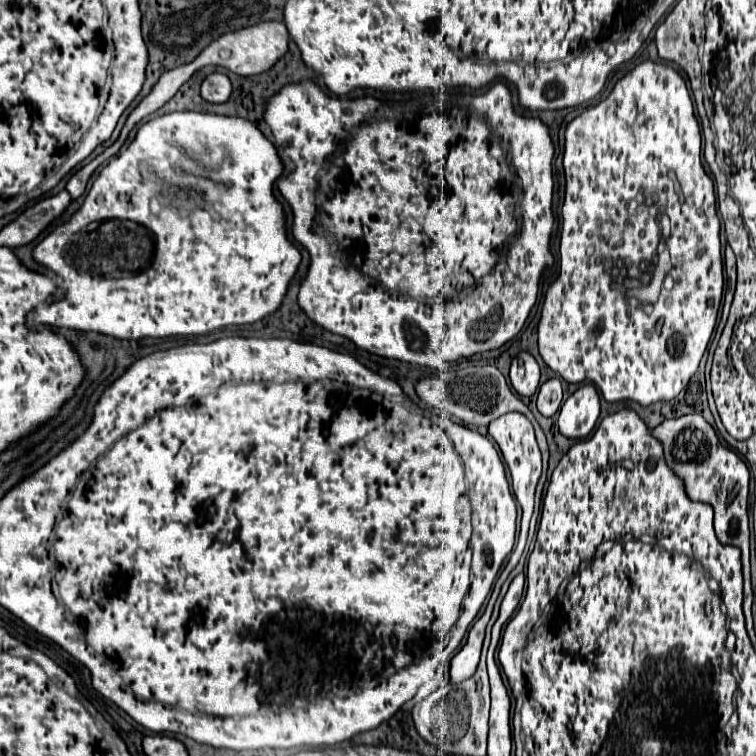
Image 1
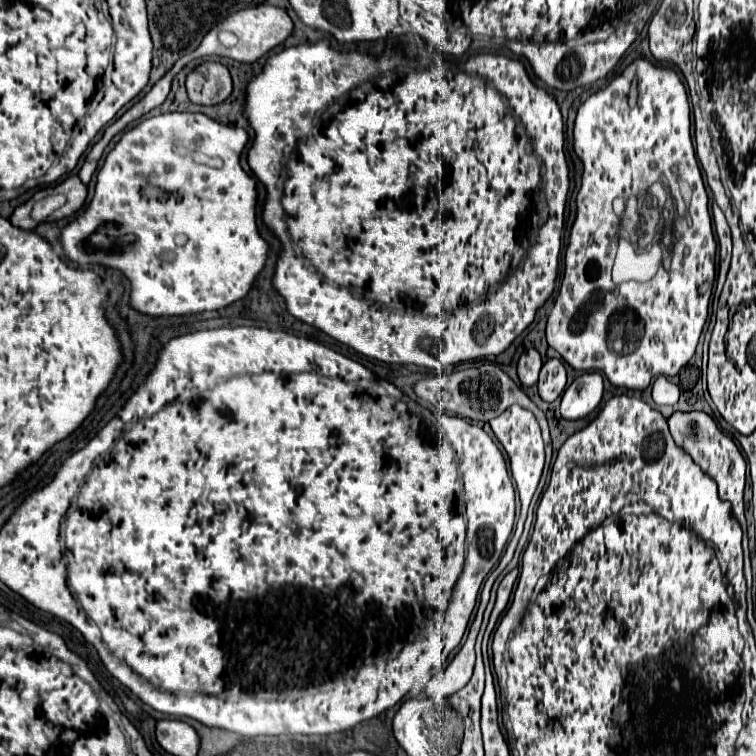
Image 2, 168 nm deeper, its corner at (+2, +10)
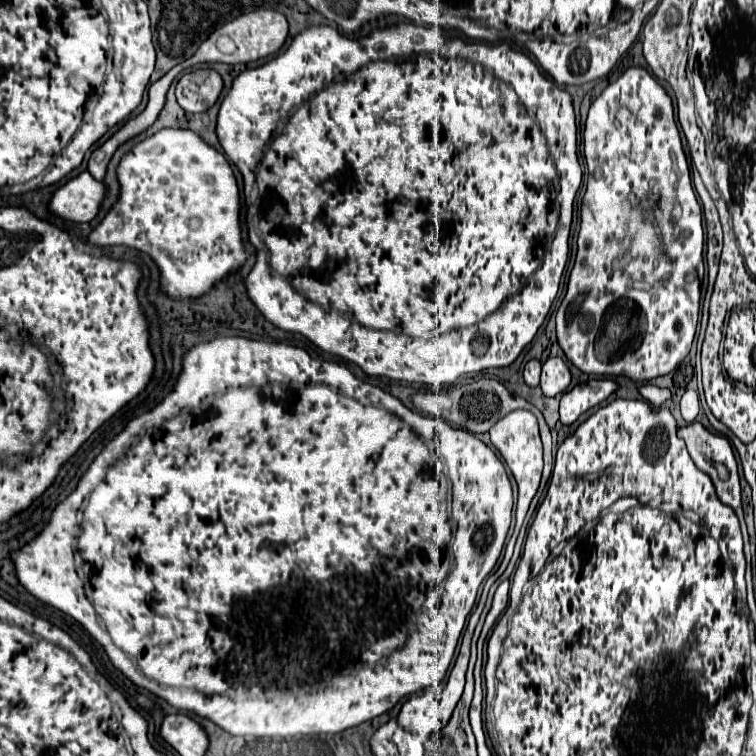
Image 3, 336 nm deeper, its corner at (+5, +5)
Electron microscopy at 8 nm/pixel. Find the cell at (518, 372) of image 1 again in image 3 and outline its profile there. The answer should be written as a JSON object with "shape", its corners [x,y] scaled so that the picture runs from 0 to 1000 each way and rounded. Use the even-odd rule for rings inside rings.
{"shape":[[[702,475],[694,488],[692,488],[692,501],[700,512],[710,512],[713,509],[713,493],[716,493],[716,480],[710,475]]]}

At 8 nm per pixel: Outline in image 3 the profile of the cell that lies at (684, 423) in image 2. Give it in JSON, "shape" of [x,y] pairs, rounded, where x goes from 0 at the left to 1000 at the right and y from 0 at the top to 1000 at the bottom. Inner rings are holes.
{"shape":[[[911,560],[906,565],[898,565],[896,575],[909,586],[909,597],[917,607],[917,612],[940,631],[946,647],[948,647],[948,657],[954,665],[964,668],[978,684],[983,684],[983,673],[980,673],[980,642],[976,626],[976,612],[970,602],[970,593],[963,581],[959,581],[950,573],[935,570],[927,560]]]}

